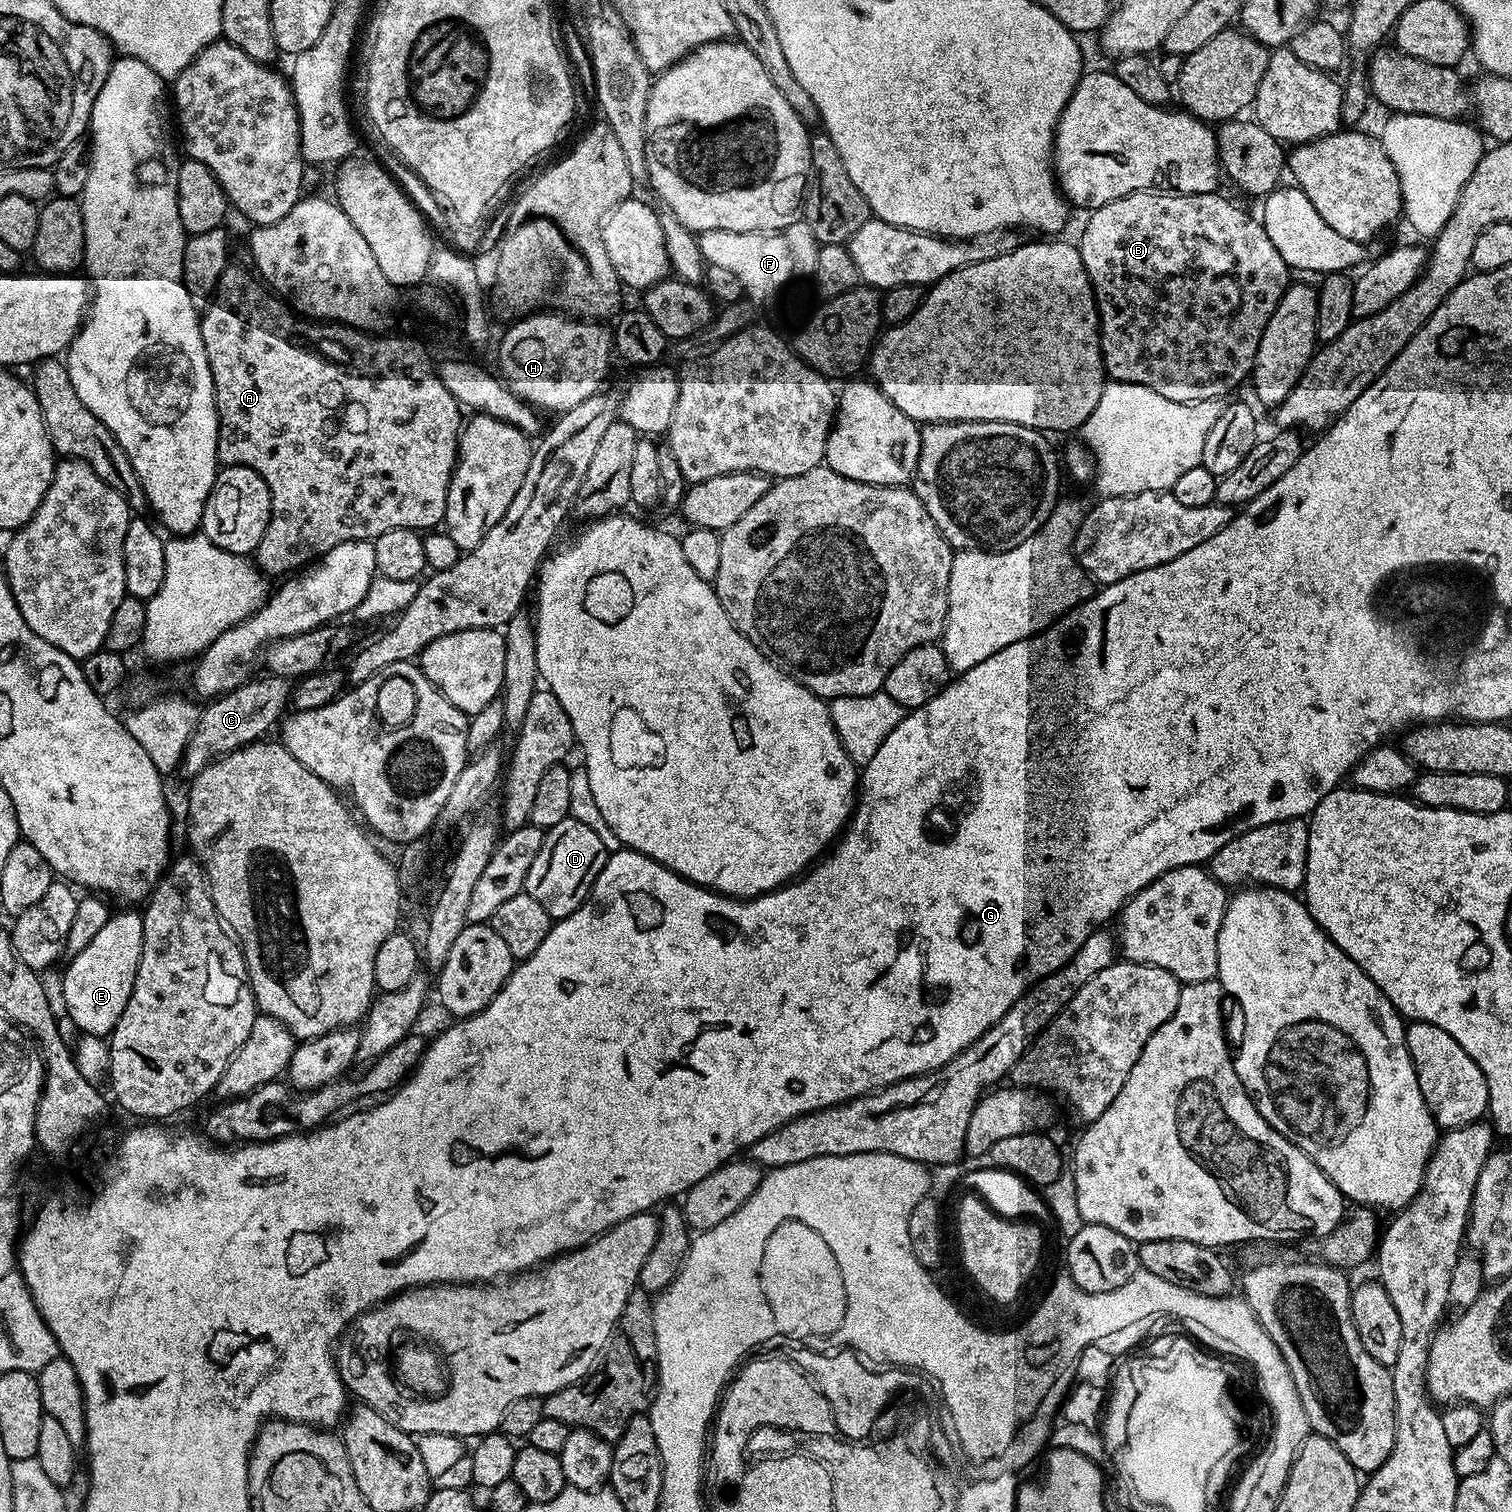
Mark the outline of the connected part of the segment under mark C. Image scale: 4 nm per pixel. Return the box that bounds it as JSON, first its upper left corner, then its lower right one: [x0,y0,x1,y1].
[178,674,293,778]

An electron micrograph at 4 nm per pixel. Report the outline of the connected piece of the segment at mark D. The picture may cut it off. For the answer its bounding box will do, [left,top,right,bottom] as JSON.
[524,818,609,921]

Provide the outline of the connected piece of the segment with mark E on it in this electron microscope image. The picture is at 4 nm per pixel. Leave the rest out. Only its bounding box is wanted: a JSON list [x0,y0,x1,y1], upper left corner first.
[64,911,144,1037]

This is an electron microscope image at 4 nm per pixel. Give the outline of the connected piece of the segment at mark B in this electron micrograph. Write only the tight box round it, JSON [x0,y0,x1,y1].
[1078,190,1290,404]

